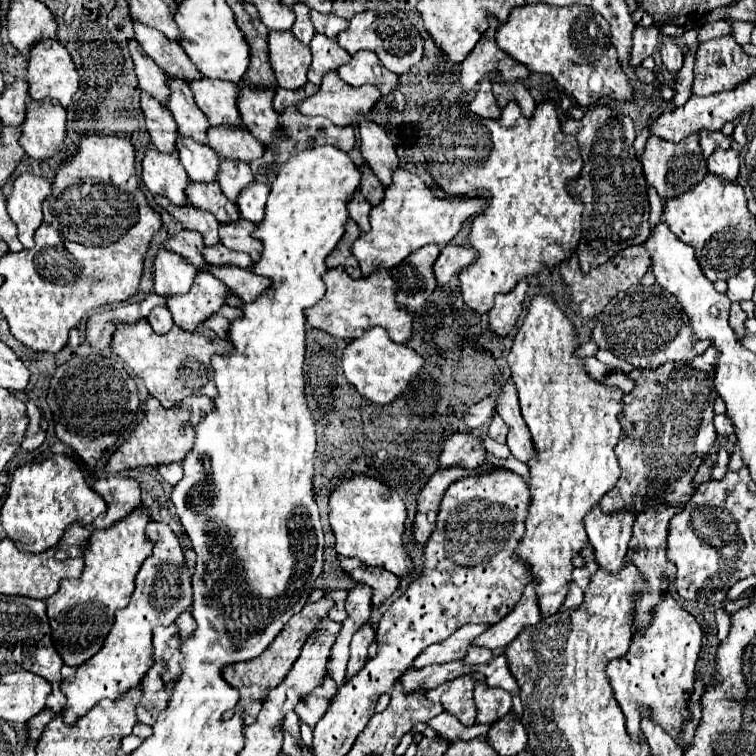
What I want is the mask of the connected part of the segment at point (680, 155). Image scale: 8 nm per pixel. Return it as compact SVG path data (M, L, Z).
M691 134L687 140L683 140L679 144L669 144L661 138L651 136L645 144L641 164L643 164L643 176L645 176L647 184L657 190L661 200L671 200L671 198L685 194L697 182L701 182L703 176L707 174L707 164L705 164L705 158L701 156L697 134Z

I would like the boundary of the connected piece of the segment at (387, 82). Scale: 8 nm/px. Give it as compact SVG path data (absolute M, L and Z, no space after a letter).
M361 50L361 52L353 54L351 60L347 64L339 66L335 72L349 86L373 84L379 88L379 92L383 96L387 96L387 92L393 92L399 84L399 76L389 72L387 68L383 68L379 58L369 50Z

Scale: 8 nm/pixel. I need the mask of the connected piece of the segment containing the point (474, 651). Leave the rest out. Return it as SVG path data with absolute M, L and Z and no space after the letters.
M479 646L469 648L467 658L463 658L463 662L465 662L467 666L471 666L471 664L483 664L483 662L489 662L489 660L491 660L491 650L479 648Z

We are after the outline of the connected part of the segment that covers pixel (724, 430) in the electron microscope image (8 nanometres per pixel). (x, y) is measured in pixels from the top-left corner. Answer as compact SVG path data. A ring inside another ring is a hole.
M717 414L715 416L715 430L717 430L717 434L731 436L733 434L733 424L731 424L731 420L725 414Z

